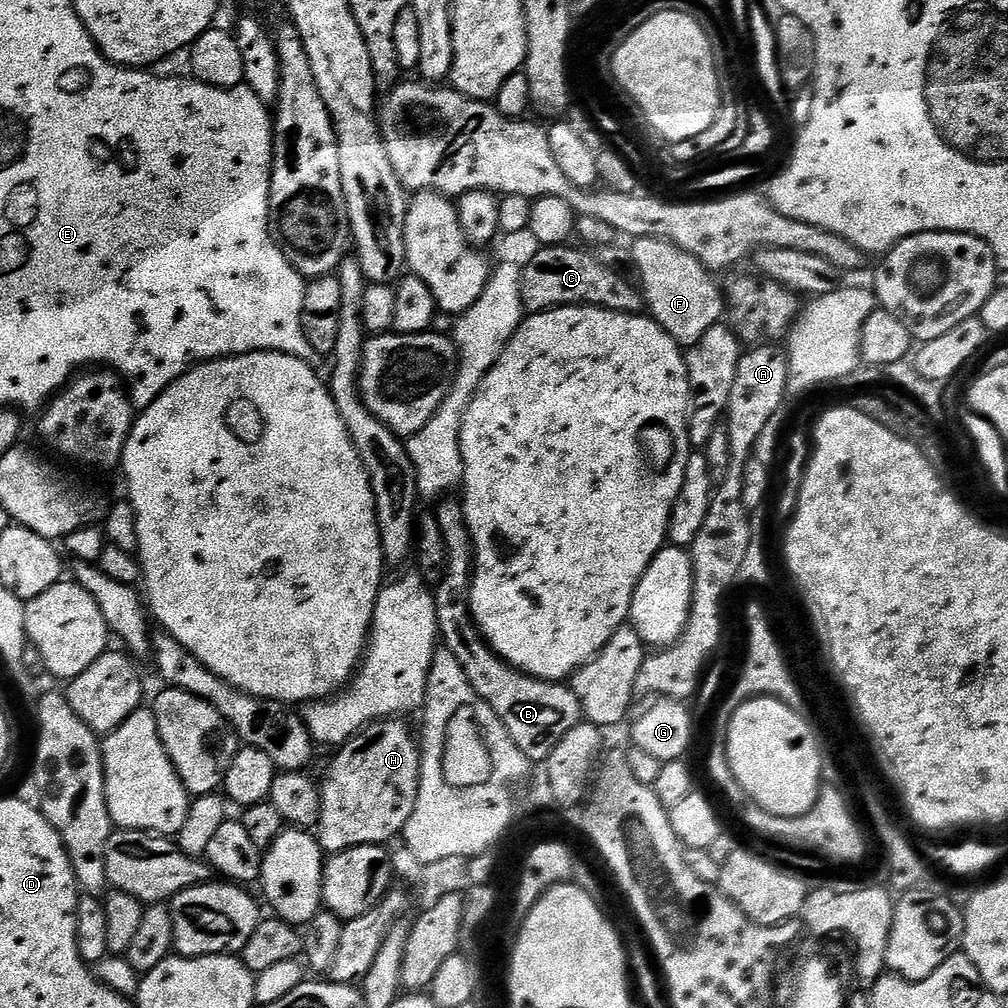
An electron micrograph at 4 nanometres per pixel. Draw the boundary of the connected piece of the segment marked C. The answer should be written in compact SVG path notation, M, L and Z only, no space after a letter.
M544 246L523 265L520 273L522 302L529 313L549 312L552 308L591 306L609 308L611 312L635 313L638 288L627 275L602 266L595 255L573 246Z

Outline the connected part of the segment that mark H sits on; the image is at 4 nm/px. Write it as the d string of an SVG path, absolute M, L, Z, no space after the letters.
M400 718L376 720L363 728L354 739L346 741L337 751L340 753L333 758L320 789L322 814L318 825L318 839L325 853L341 852L367 844L387 845L388 840L395 836L397 839L403 833L418 800L421 754L417 737L412 737L411 730L404 722Z

